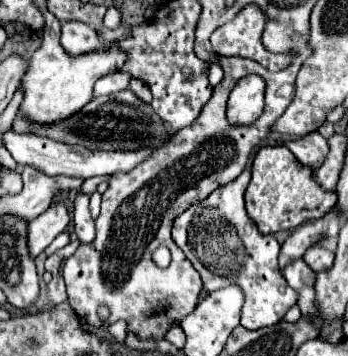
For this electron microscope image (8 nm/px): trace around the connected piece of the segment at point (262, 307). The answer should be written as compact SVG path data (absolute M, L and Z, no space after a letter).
M245 169L235 181L215 189L205 201L181 213L173 223L173 241L201 273L205 291L211 293L233 283L239 285L245 293L241 325L245 329L261 329L279 323L287 309L297 303L297 293L287 285L277 267L281 245L273 235L261 235L245 211L243 193L247 189L249 175L249 169Z

